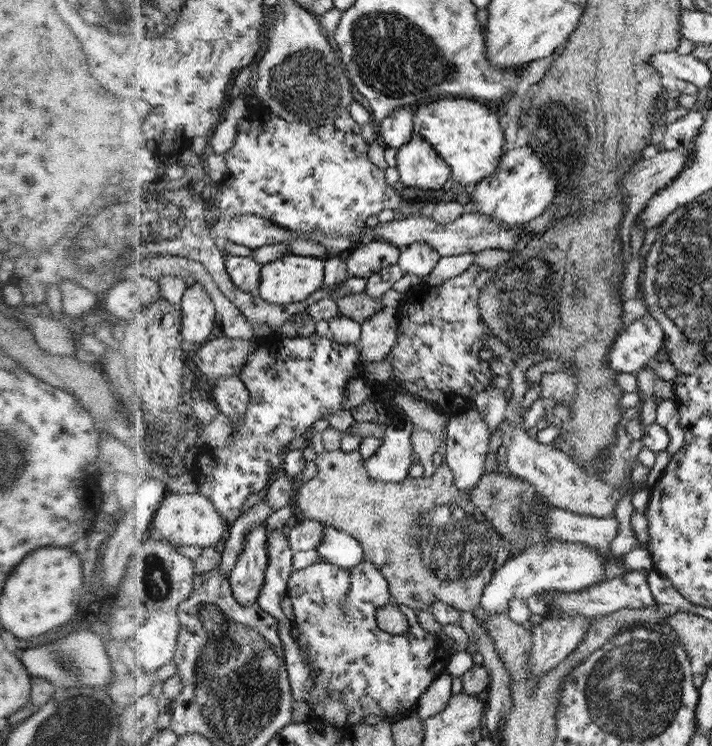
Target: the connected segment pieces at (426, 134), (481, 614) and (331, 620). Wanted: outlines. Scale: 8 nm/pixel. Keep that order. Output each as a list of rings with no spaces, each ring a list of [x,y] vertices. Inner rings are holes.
[[[472,98],[442,99],[420,104],[416,108],[416,124],[420,124],[420,132],[417,134],[435,147],[451,169],[451,178],[463,187],[474,186],[488,179],[488,176],[493,176],[506,151],[504,130],[496,112],[480,102]]]
[[[559,541],[528,546],[522,554],[508,558],[488,580],[480,605],[474,613],[476,621],[486,628],[486,619],[494,613],[506,613],[510,599],[527,599],[545,591],[578,592],[607,581],[606,558],[590,546],[580,542]]]
[[[326,560],[318,562],[318,564],[312,564],[308,568],[302,570],[297,570],[289,583],[291,586],[289,591],[289,596],[293,601],[294,613],[296,614],[296,619],[294,625],[300,630],[299,644],[302,651],[305,651],[305,658],[308,664],[312,664],[314,672],[316,672],[316,683],[312,687],[312,700],[310,704],[314,712],[325,719],[328,722],[334,723],[338,728],[344,728],[344,726],[349,727],[350,725],[357,726],[363,722],[366,722],[368,716],[381,716],[394,718],[395,720],[400,720],[406,717],[409,713],[415,712],[418,709],[419,701],[422,700],[422,696],[430,688],[431,684],[440,676],[446,672],[446,666],[448,666],[448,656],[449,652],[447,647],[444,646],[442,640],[438,640],[438,636],[432,636],[430,632],[426,632],[424,628],[420,628],[418,624],[418,618],[416,618],[416,612],[409,606],[399,604],[402,614],[408,618],[408,630],[401,635],[390,634],[389,632],[384,632],[380,630],[378,613],[380,613],[380,608],[386,607],[386,604],[390,604],[391,592],[389,590],[388,582],[384,579],[384,576],[380,573],[380,567],[375,565],[373,562],[366,560],[362,564],[358,564],[356,568],[344,568],[332,564]]]

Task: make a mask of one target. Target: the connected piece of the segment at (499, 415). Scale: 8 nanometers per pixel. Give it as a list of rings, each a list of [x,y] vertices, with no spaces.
[[[492,386],[479,391],[468,406],[478,410],[478,414],[488,424],[488,430],[492,433],[498,428],[498,424],[502,423],[507,412],[507,402],[503,390]]]

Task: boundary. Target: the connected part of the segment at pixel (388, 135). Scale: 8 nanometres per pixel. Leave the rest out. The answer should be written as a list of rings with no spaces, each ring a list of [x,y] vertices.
[[[400,107],[380,122],[380,136],[389,148],[399,149],[408,144],[412,136],[412,112],[409,107]]]

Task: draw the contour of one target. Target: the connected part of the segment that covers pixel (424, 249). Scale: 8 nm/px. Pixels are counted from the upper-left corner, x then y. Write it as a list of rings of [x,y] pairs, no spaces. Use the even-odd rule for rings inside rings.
[[[414,242],[400,250],[398,266],[405,274],[425,277],[432,272],[442,255],[424,242]]]

